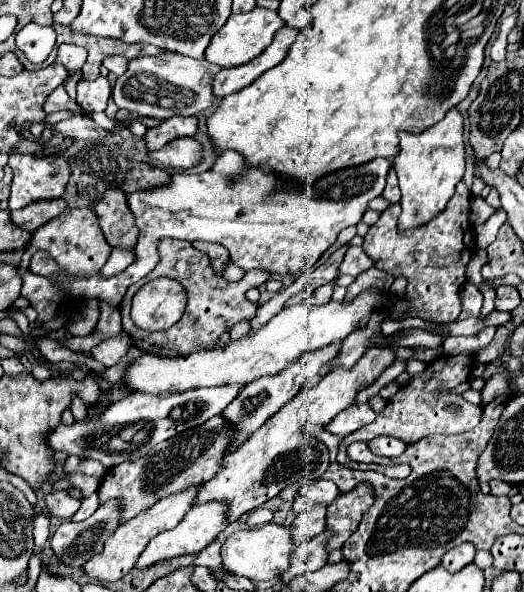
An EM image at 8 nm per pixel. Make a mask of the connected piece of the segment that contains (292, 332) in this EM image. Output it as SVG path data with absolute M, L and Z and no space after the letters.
M371 289L363 291L349 305L329 301L325 307L313 309L305 307L305 303L285 307L279 315L273 317L273 321L263 325L259 331L241 337L239 341L231 341L225 349L215 347L213 351L195 351L193 355L185 357L161 357L145 353L125 369L125 381L131 389L137 389L141 393L173 393L183 389L187 391L193 387L215 387L221 383L247 385L259 377L281 373L289 363L293 363L309 351L315 351L335 341L343 341L349 333L355 331L357 323L363 317L369 317L373 313L375 305L383 299L385 295Z

